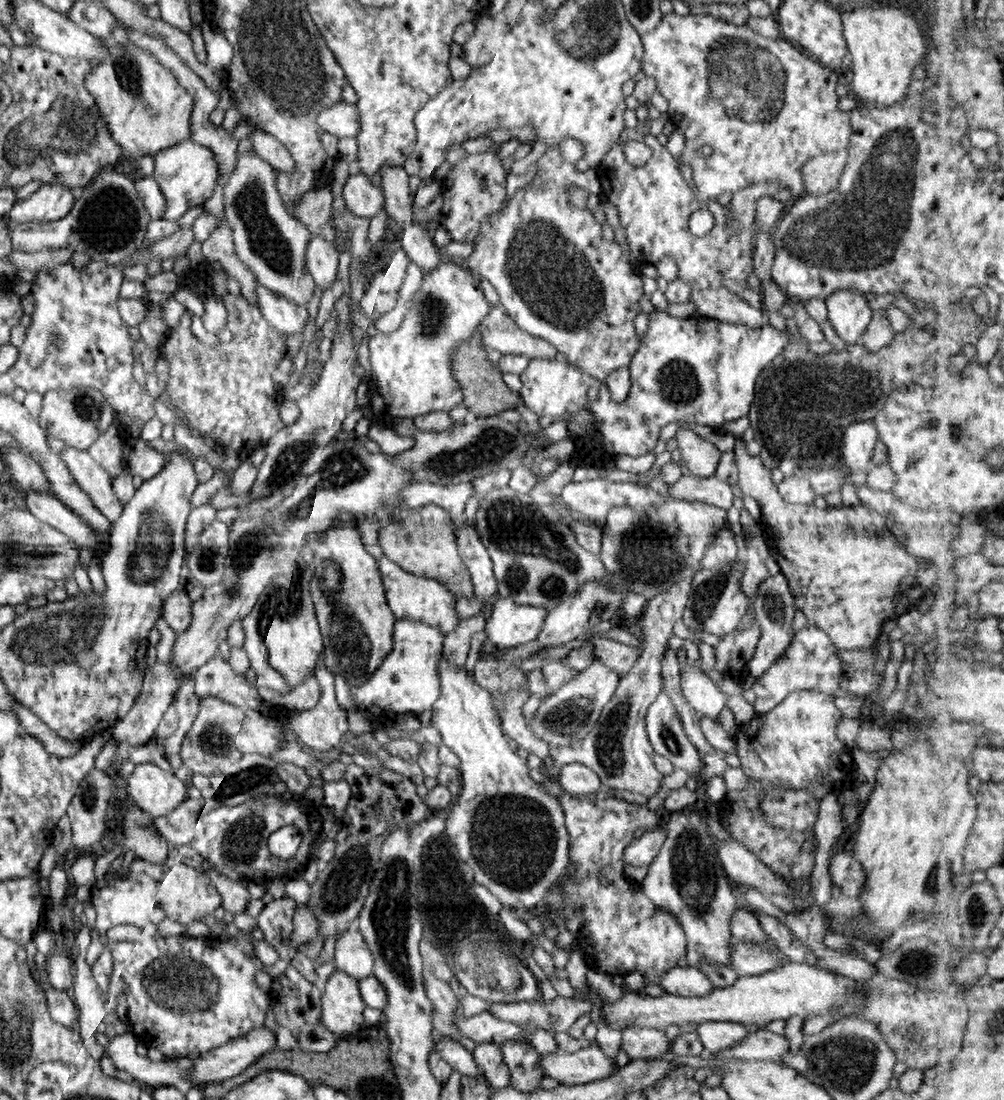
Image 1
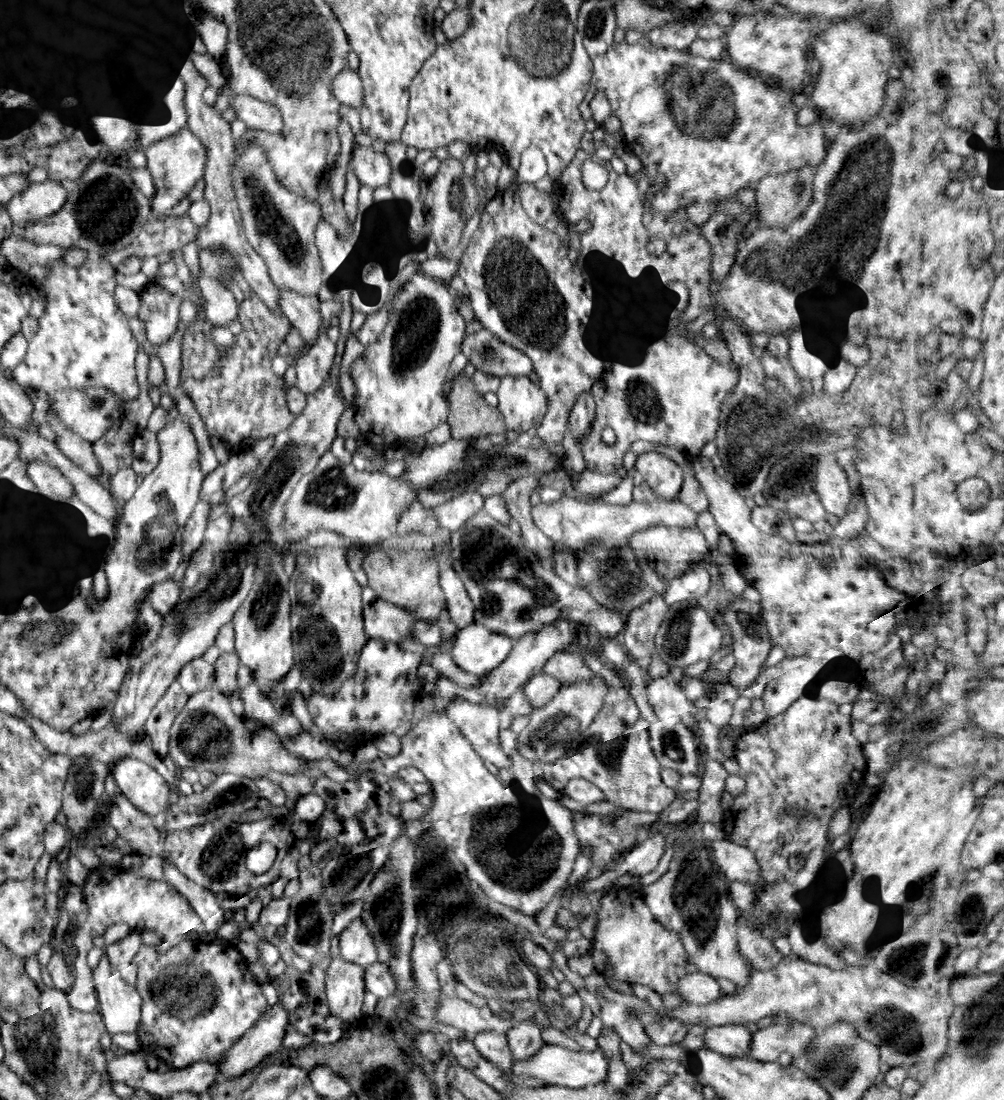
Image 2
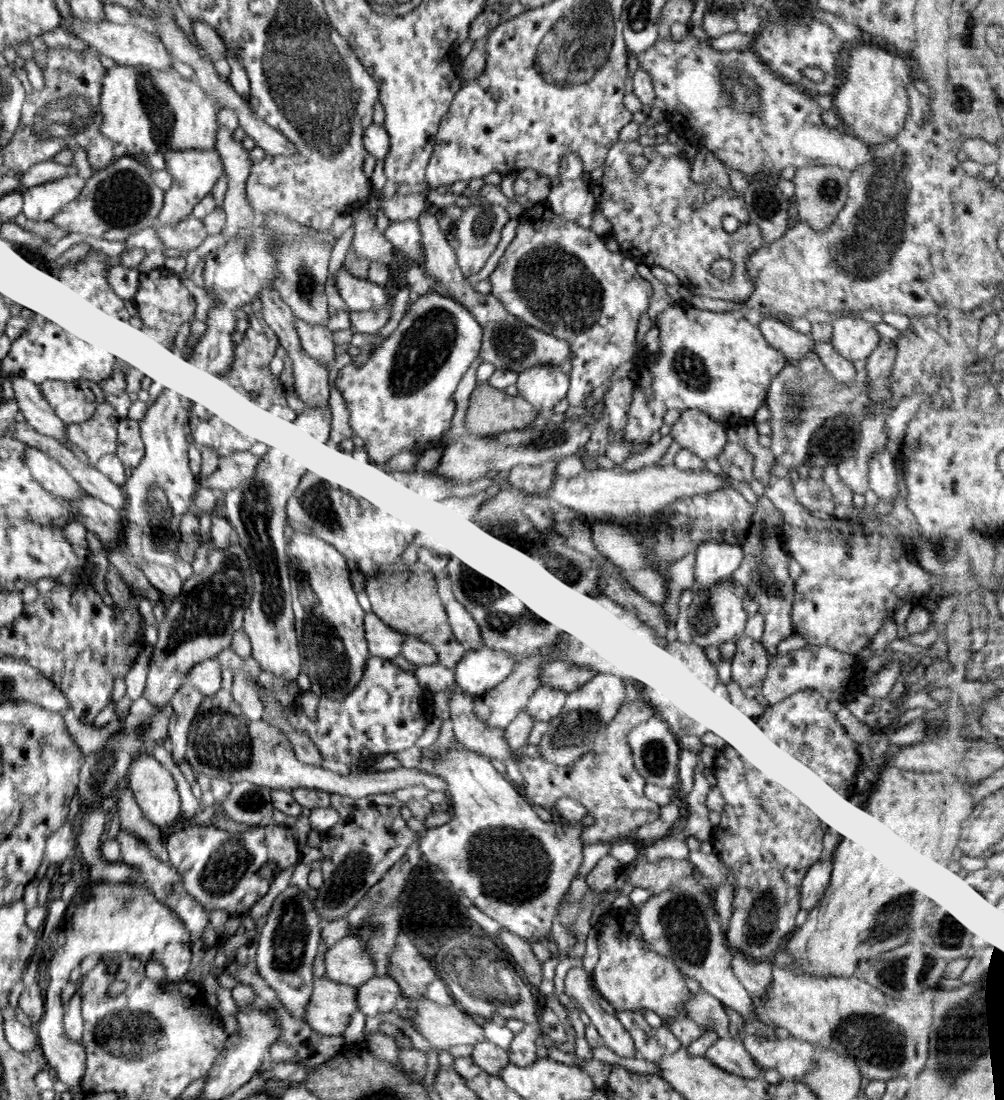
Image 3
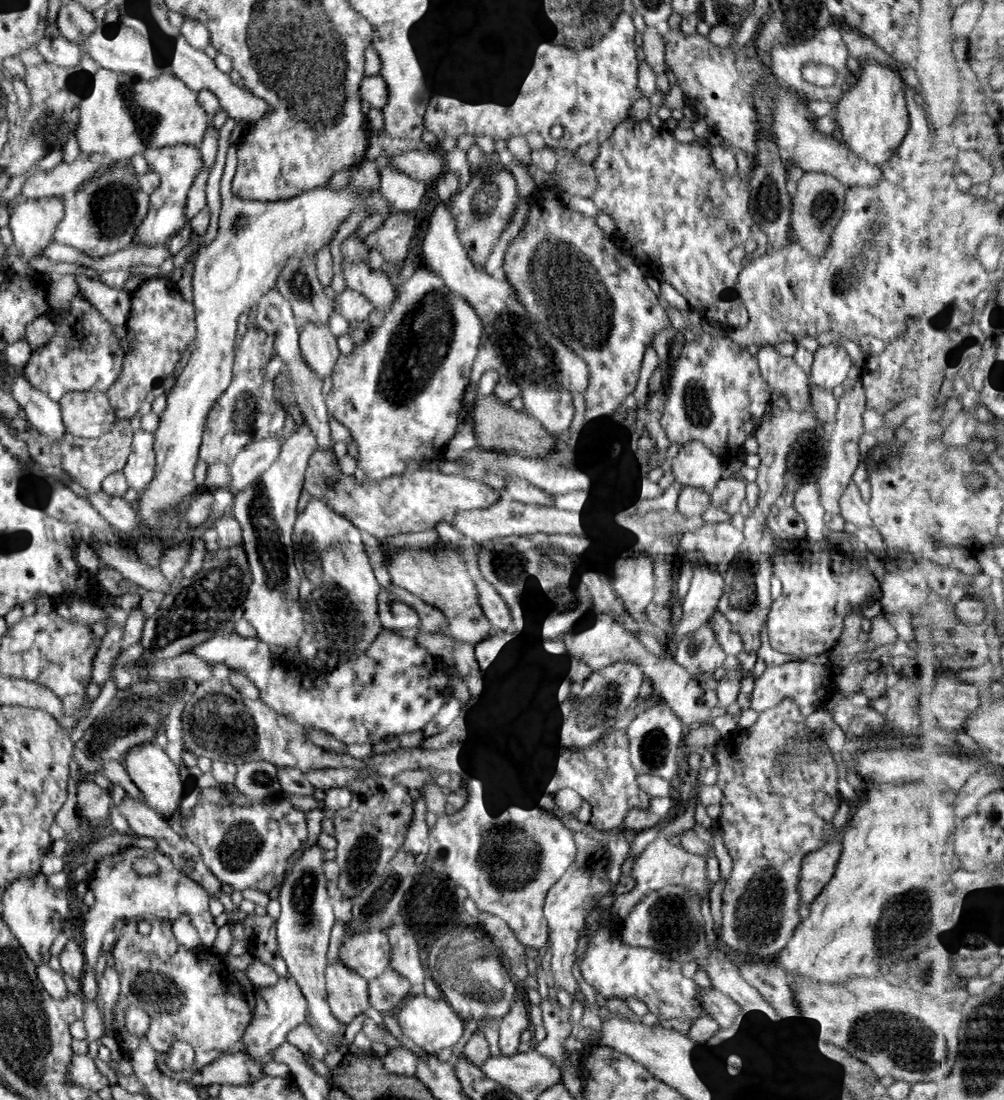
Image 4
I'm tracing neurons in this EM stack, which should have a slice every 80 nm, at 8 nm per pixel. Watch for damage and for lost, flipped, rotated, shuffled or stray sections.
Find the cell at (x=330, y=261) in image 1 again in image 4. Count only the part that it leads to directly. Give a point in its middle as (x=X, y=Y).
(x=376, y=285)

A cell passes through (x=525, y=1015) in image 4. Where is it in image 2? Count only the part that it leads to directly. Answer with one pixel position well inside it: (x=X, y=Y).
(x=524, y=1040)

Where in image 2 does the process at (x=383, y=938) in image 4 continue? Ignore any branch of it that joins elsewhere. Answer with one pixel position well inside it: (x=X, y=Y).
(x=356, y=944)

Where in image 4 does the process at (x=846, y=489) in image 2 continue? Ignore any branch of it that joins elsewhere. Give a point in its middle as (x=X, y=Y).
(x=853, y=509)

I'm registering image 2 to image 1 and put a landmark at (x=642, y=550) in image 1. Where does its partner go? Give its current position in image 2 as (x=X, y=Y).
(x=614, y=575)

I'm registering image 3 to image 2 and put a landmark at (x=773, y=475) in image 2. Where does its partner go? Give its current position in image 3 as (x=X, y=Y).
(x=818, y=446)

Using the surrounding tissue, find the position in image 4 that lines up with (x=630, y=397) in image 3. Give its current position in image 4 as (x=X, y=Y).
(x=639, y=434)

